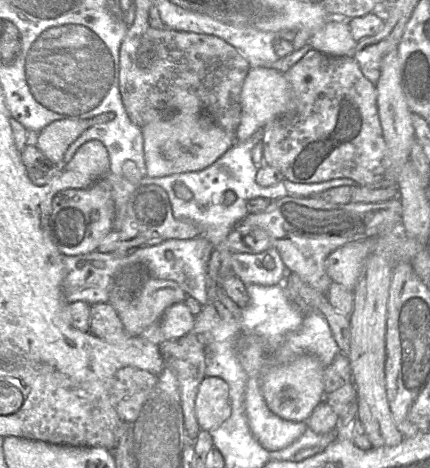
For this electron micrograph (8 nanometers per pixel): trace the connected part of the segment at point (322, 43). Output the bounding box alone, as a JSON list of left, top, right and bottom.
[308,18,357,57]

